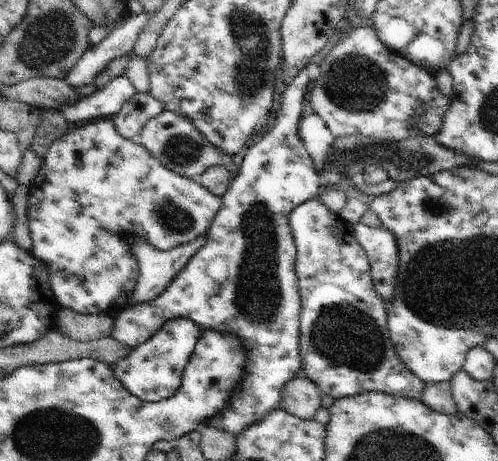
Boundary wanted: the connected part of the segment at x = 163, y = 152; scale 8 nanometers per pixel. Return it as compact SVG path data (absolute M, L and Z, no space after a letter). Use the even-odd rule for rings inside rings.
M162 111L152 118L140 134L132 139L132 142L146 148L162 166L191 179L204 174L212 166L227 165L230 162L230 157L220 152L220 148L208 144L204 134L198 132L188 118L178 116L173 112Z

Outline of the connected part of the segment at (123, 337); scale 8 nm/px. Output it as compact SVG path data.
M304 74L293 78L296 84L286 86L284 102L278 112L274 128L265 134L259 142L247 148L236 177L231 180L228 190L222 196L222 206L208 229L208 242L200 248L168 288L150 302L128 305L124 310L113 314L114 324L110 336L122 344L134 348L152 338L164 324L171 319L188 318L198 324L201 330L218 330L238 336L248 352L244 366L244 380L236 388L228 408L218 412L207 426L226 430L236 437L248 426L262 420L268 412L276 410L282 400L282 390L288 380L301 374L300 362L300 318L301 298L296 280L297 248L289 222L292 210L308 200L318 196L318 189L323 183L322 177L314 168L312 158L298 134L298 123L307 112L304 92L308 90L310 78Z

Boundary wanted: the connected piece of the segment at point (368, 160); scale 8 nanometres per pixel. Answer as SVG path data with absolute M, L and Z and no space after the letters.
M348 135L337 138L332 146L332 152L325 157L323 170L340 174L340 180L335 188L346 194L346 204L339 212L339 215L351 226L360 222L360 218L370 206L374 195L362 192L356 188L358 175L366 166L382 168L388 174L387 180L392 182L404 182L416 177L433 175L436 172L447 171L456 167L475 167L482 160L478 158L468 158L464 154L456 154L454 150L438 144L429 135L416 135L408 140L400 142L381 141L374 137L363 137L362 135Z

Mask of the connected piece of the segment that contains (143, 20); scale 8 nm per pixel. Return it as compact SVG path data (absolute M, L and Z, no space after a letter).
M148 11L135 17L128 16L123 26L116 28L107 38L88 49L64 81L79 91L94 88L96 77L114 58L128 57L134 50L140 33L152 16L154 14Z

